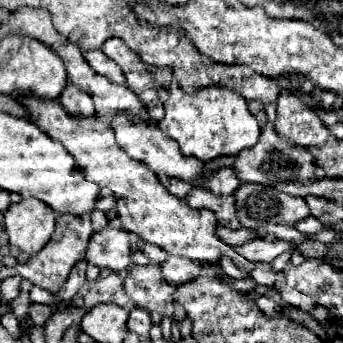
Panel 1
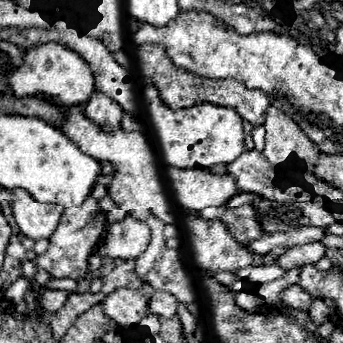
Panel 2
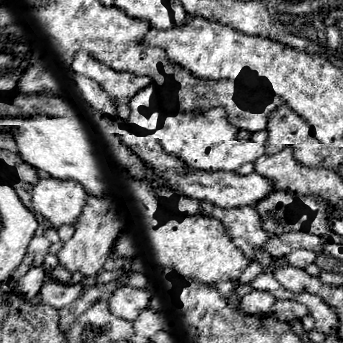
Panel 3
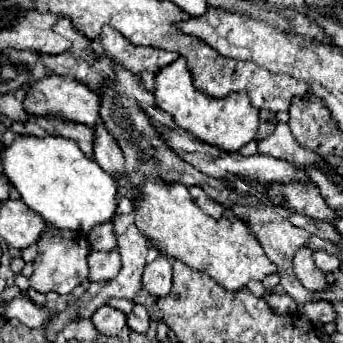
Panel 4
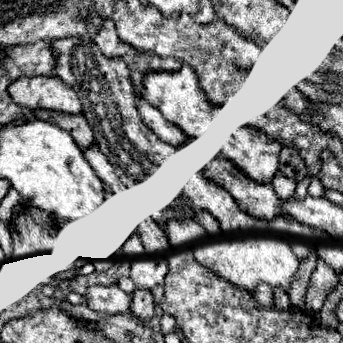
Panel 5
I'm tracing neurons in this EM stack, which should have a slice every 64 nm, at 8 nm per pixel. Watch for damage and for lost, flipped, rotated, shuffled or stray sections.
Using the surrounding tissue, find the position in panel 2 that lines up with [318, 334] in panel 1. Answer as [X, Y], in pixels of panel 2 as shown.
[307, 330]

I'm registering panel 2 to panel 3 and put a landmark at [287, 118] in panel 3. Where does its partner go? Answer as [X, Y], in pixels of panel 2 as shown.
[283, 119]

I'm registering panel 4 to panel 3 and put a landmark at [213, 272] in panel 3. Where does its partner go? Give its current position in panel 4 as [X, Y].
[240, 270]

